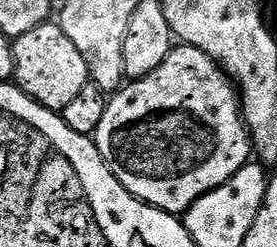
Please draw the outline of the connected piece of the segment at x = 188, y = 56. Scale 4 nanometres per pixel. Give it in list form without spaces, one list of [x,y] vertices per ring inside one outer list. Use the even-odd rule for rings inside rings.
[[[182,44],[176,45],[171,49],[169,56],[165,56],[165,64],[161,64],[161,68],[149,72],[149,76],[134,79],[130,84],[124,85],[118,92],[110,95],[105,108],[105,116],[101,116],[101,124],[97,124],[93,141],[99,150],[99,154],[103,157],[103,163],[111,169],[113,176],[130,194],[139,199],[140,202],[146,202],[149,206],[155,206],[158,210],[164,210],[166,214],[174,214],[176,216],[186,214],[187,209],[205,192],[209,192],[213,188],[228,182],[242,166],[247,165],[253,154],[251,135],[246,122],[243,121],[241,99],[235,83],[228,78],[226,72],[212,58],[205,56],[205,52]]]

